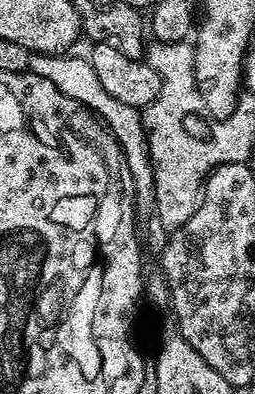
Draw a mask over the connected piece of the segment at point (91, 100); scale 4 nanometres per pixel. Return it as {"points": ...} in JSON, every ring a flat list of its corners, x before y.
{"points":[[89,61,85,64,85,67,65,67,65,69,70,72,69,75,65,75,65,83,69,83,69,79,77,79,77,83,73,83,73,87,77,87,77,91,69,91,66,95,79,101,106,123,110,134,117,140,121,149,126,172,133,180,134,208,140,216,141,214,152,216,156,212,157,202,155,201,155,189,153,188,153,163,150,161,150,147,146,137,142,112,138,108,124,105,115,97,111,97,107,89,103,89,98,77,95,76,95,69,91,67]]}

